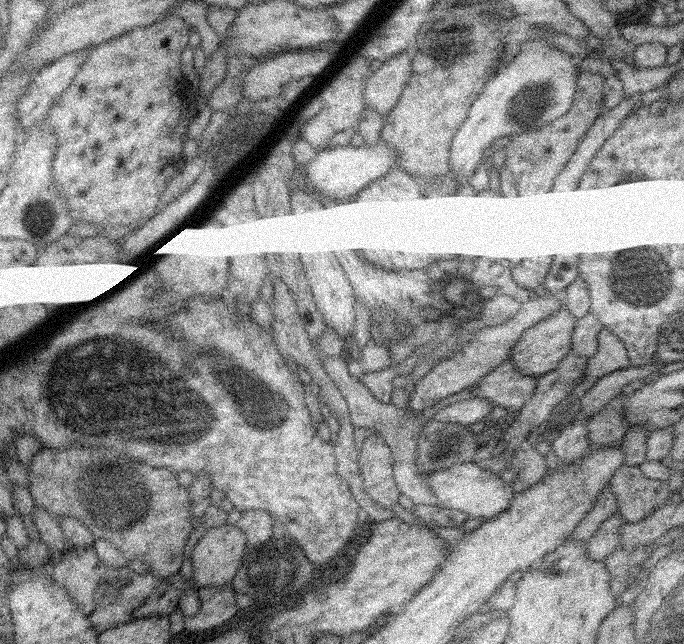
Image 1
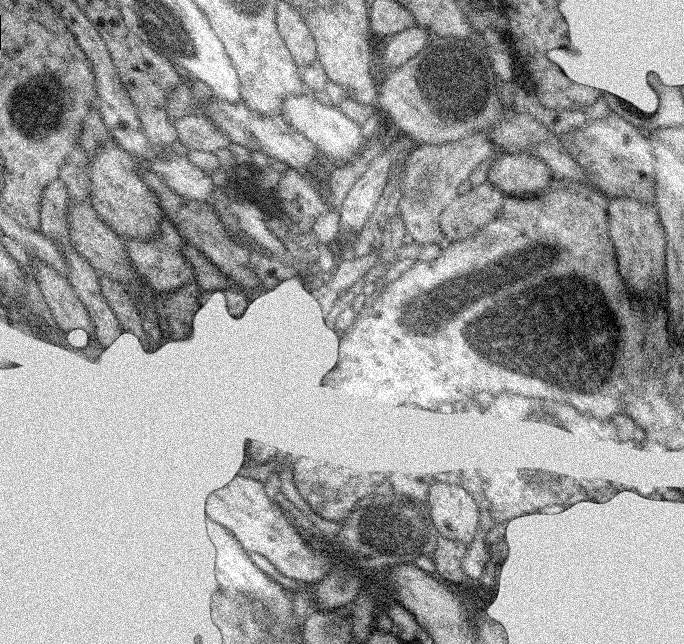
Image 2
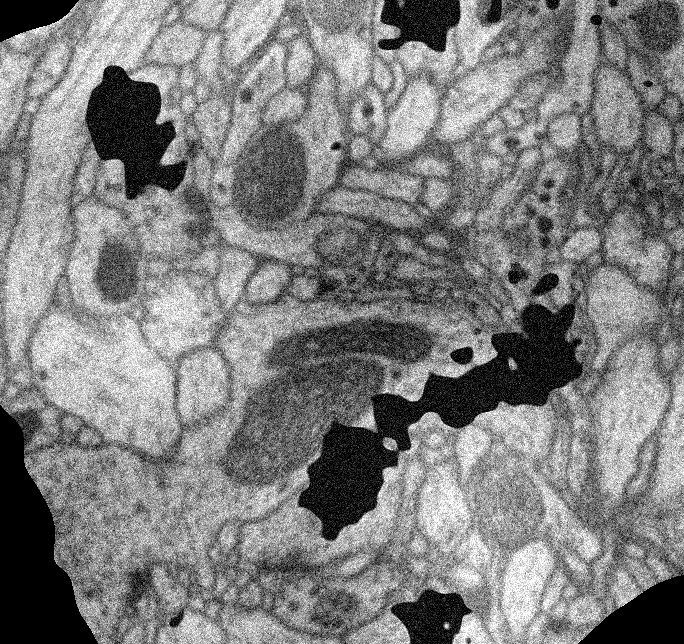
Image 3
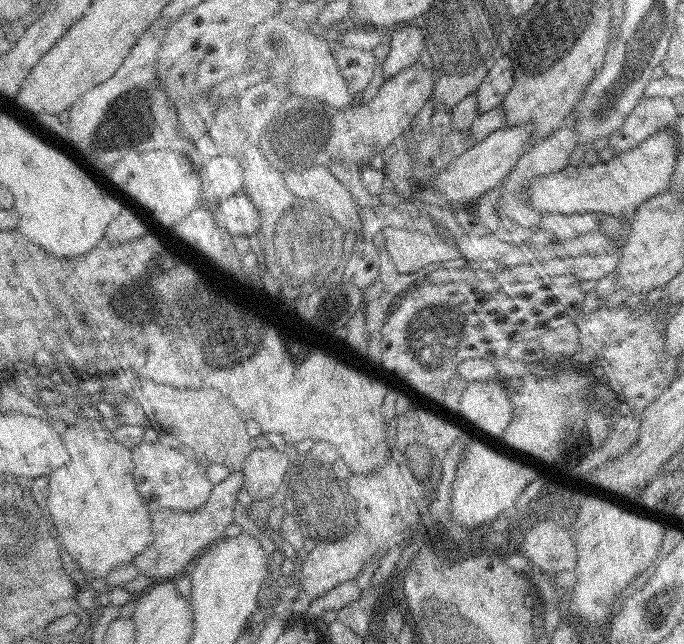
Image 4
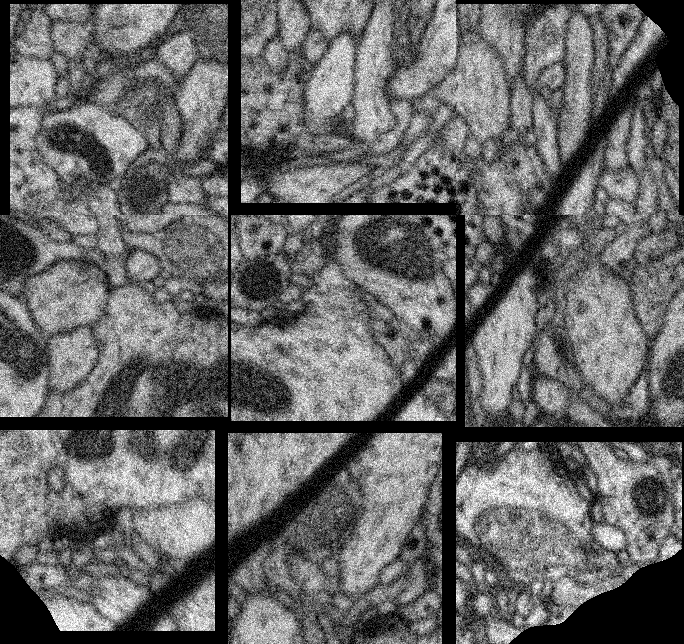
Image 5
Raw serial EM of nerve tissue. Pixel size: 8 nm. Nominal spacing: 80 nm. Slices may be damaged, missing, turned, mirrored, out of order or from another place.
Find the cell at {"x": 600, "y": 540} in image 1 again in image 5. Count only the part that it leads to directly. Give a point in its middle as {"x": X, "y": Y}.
{"x": 619, "y": 257}

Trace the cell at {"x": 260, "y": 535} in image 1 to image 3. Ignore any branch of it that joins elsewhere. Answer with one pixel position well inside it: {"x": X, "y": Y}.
{"x": 470, "y": 444}

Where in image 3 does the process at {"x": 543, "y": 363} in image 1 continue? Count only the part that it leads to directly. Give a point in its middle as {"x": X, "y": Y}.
{"x": 618, "y": 112}

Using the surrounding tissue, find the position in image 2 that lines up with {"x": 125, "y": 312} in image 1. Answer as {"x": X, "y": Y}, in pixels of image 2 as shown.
{"x": 545, "y": 245}

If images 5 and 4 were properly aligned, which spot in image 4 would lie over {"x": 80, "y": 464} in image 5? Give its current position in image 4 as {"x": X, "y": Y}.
{"x": 111, "y": 316}

